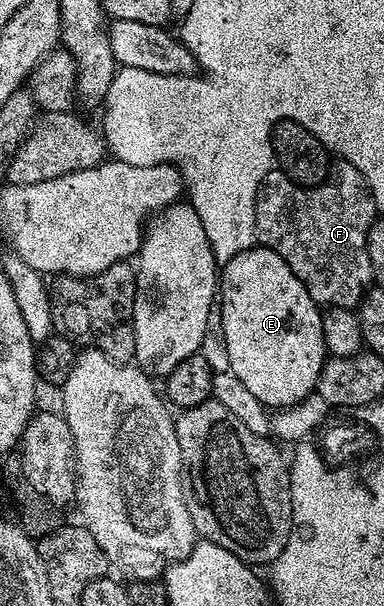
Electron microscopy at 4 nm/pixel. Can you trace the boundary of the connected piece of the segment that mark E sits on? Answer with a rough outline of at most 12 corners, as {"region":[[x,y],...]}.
{"region":[[275,250],[224,261],[229,371],[266,409],[314,395],[322,309]]}

